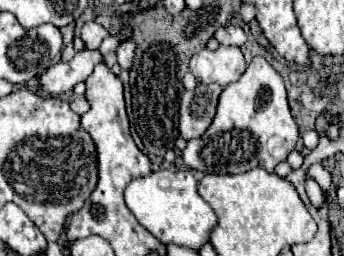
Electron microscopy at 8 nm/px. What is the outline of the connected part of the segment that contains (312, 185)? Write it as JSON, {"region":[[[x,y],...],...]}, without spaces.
{"region":[[[304,171],[304,173],[306,173],[306,193],[308,193],[312,205],[314,205],[314,207],[320,207],[322,201],[324,201],[324,193],[322,193],[320,185],[318,185],[312,177],[308,177],[308,171]]]}

